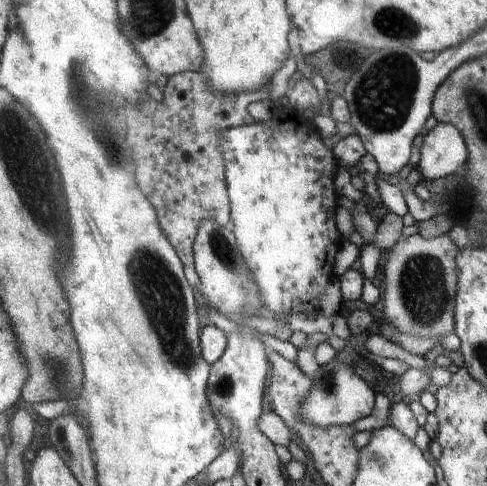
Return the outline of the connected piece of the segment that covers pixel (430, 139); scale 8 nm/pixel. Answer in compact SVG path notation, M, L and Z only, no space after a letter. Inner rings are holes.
M438 122L432 130L425 133L420 147L421 155L417 168L421 173L422 183L454 174L467 164L466 140L452 124Z

